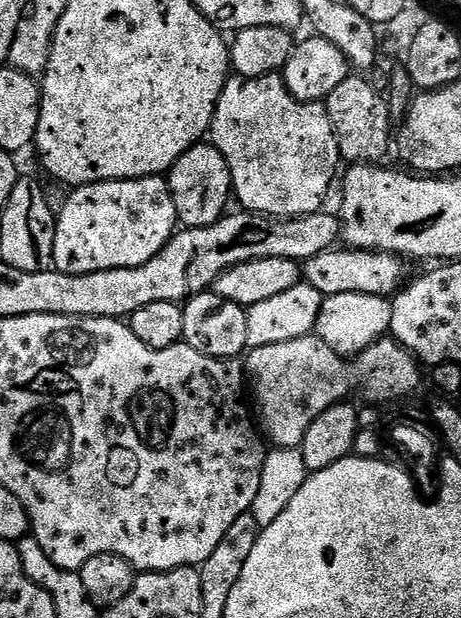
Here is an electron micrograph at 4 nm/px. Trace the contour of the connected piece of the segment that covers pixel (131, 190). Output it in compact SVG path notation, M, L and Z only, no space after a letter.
M163 175L147 176L141 180L111 180L97 184L81 184L73 187L65 195L62 210L56 213L52 268L71 276L137 268L150 262L154 254L162 251L177 231L178 221L174 210L174 198Z

